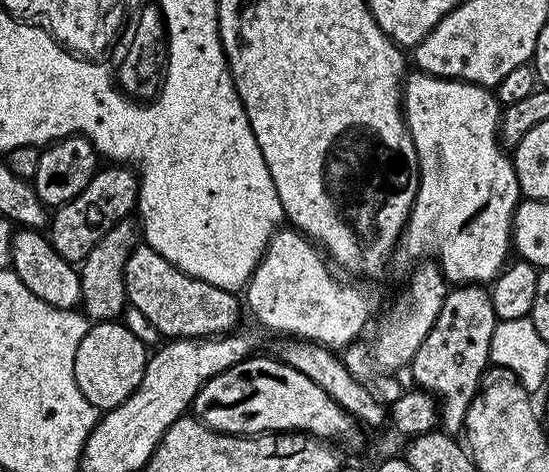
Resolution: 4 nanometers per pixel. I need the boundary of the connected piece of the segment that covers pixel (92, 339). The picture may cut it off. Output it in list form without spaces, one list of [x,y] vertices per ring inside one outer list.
[[[105,320],[96,322],[89,327],[86,338],[82,338],[82,346],[78,346],[78,354],[74,354],[74,378],[78,382],[78,390],[97,410],[107,410],[117,408],[138,386],[144,377],[144,371],[148,365],[149,349],[144,349],[144,344],[127,328],[126,325],[120,324],[116,320]]]

